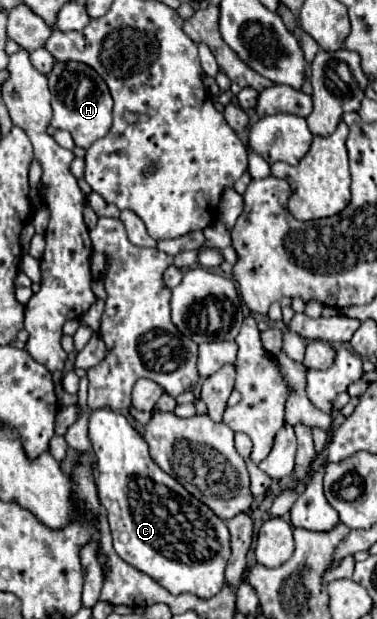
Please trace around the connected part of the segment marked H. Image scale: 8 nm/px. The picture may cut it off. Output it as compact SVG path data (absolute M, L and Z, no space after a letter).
M55 63L51 73L47 75L51 89L51 107L53 119L51 125L55 129L69 131L75 145L89 149L97 139L103 139L111 127L111 95L105 81L85 63Z

